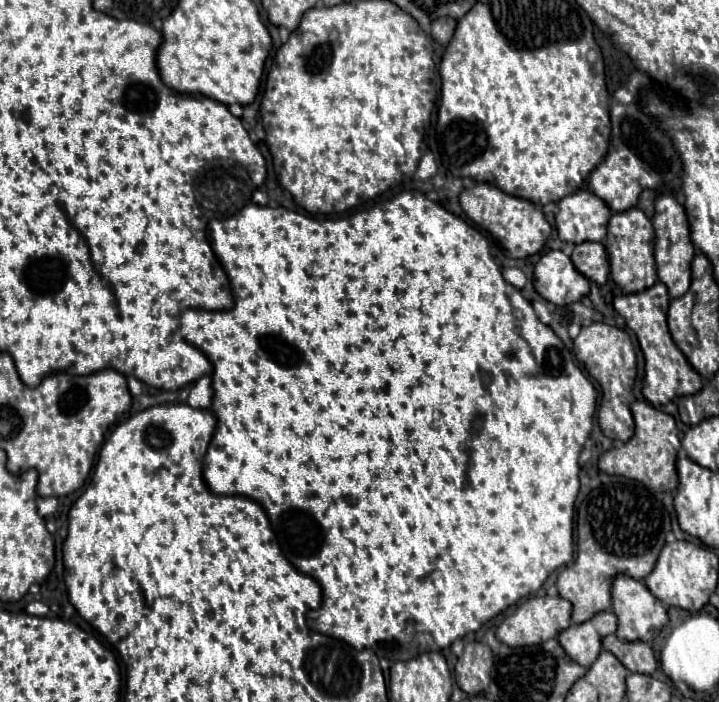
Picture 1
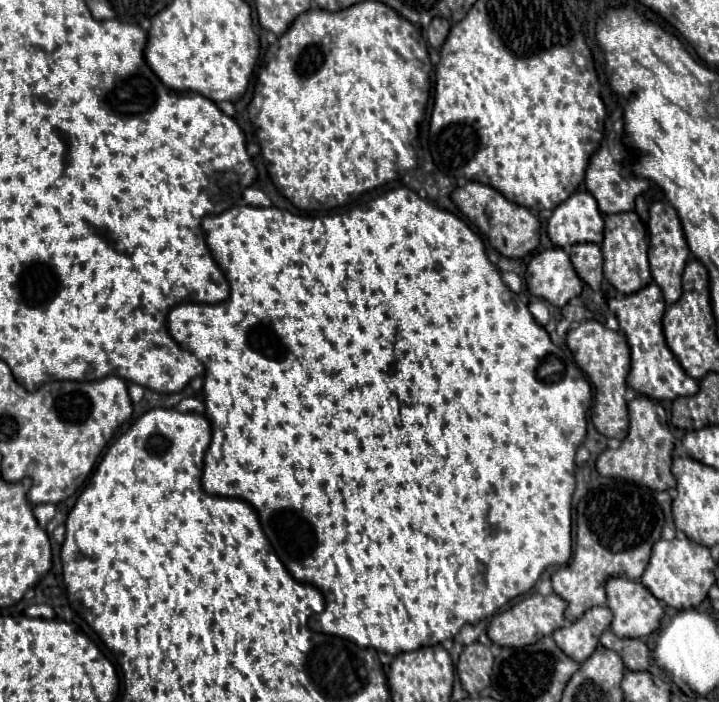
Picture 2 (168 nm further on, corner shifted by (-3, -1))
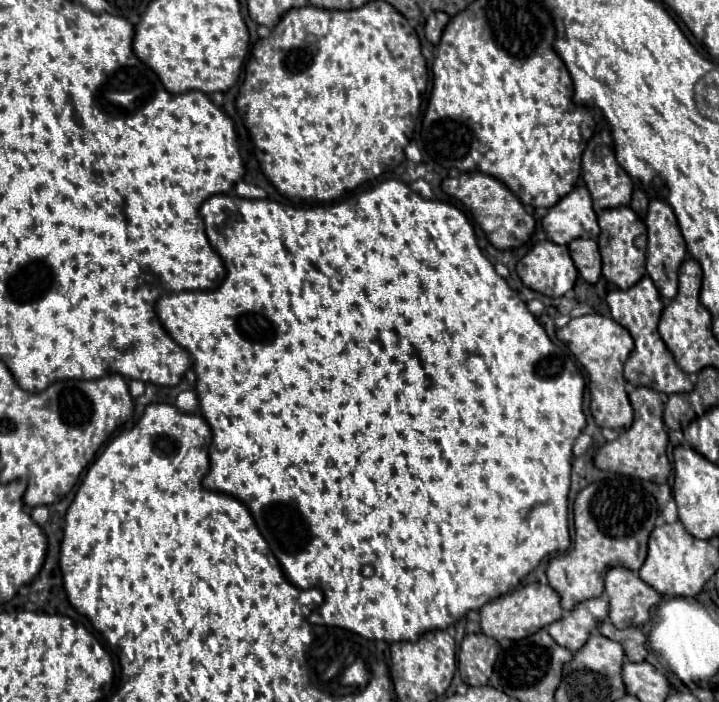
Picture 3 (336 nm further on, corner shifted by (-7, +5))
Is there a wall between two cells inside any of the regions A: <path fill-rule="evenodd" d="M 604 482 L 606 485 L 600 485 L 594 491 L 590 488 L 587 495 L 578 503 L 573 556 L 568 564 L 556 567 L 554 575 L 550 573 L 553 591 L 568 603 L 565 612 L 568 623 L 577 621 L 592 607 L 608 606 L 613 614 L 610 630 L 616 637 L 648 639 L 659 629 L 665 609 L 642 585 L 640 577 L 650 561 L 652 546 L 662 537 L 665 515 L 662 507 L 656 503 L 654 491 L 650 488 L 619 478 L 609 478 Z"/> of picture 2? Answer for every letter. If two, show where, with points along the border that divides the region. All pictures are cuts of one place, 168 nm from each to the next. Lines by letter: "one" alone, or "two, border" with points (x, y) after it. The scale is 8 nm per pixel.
A: two, border (639, 580), (624, 576), (612, 576), (604, 585), (607, 605)

